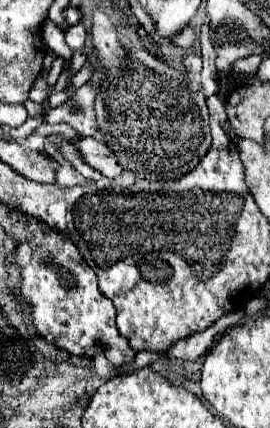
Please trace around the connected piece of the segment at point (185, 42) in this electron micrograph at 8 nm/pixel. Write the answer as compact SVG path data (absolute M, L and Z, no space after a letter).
M186 26L186 28L182 30L182 34L172 40L172 44L174 44L174 46L180 46L180 48L184 48L184 50L192 50L192 48L194 48L194 32L190 30L190 26Z

